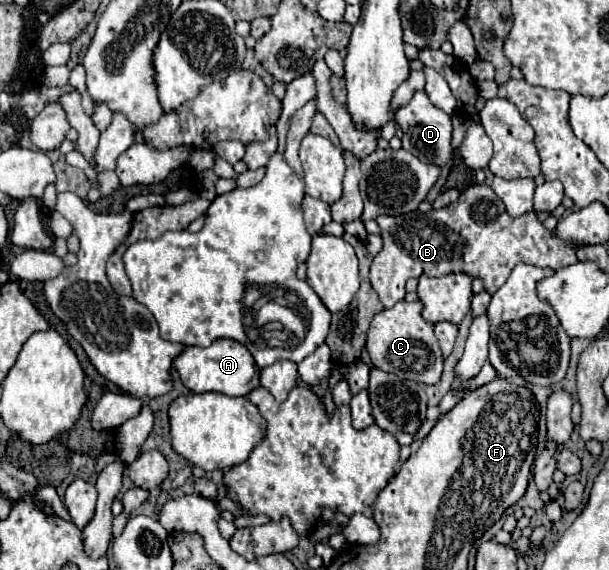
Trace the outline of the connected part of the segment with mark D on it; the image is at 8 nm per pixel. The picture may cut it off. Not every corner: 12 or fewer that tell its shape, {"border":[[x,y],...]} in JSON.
{"border":[[423,90],[395,110],[403,148],[443,166],[451,118]]}

